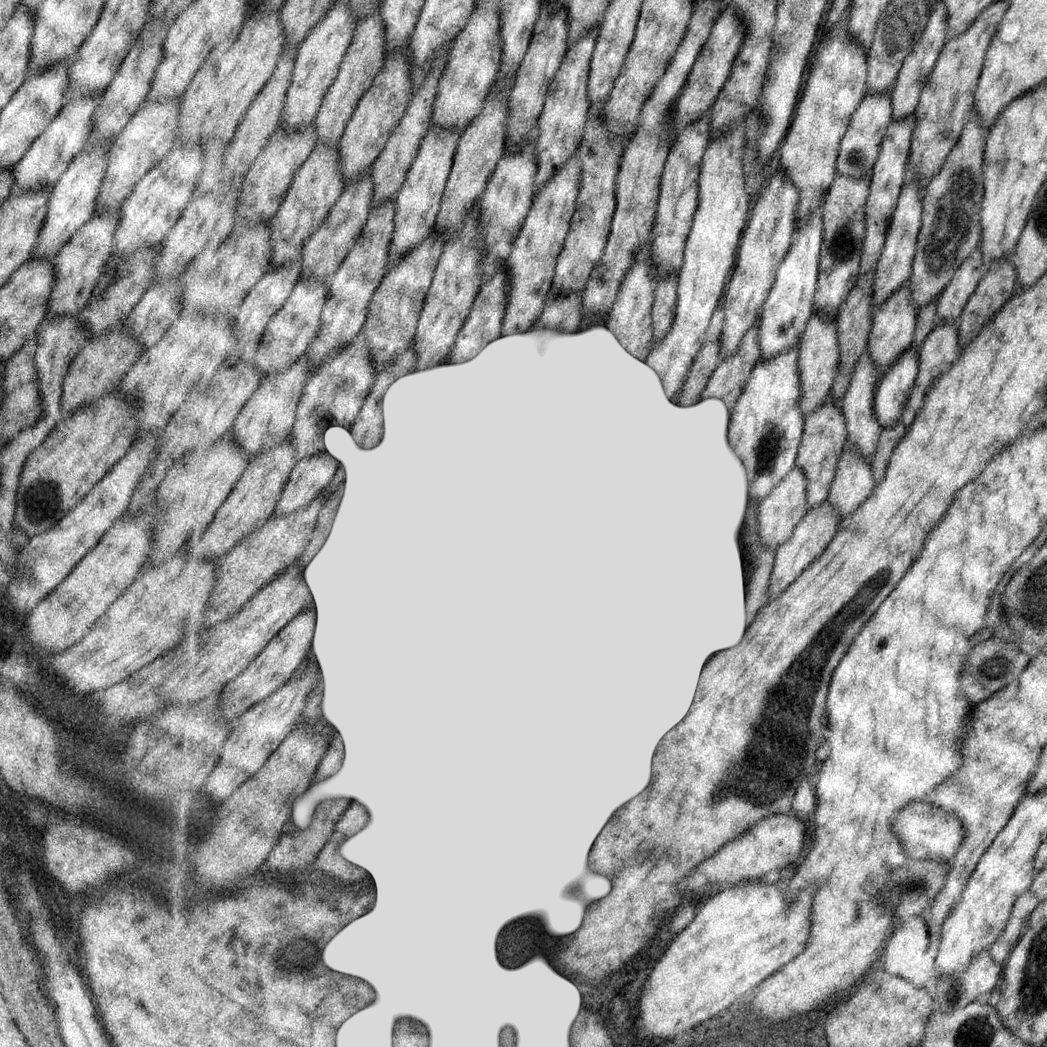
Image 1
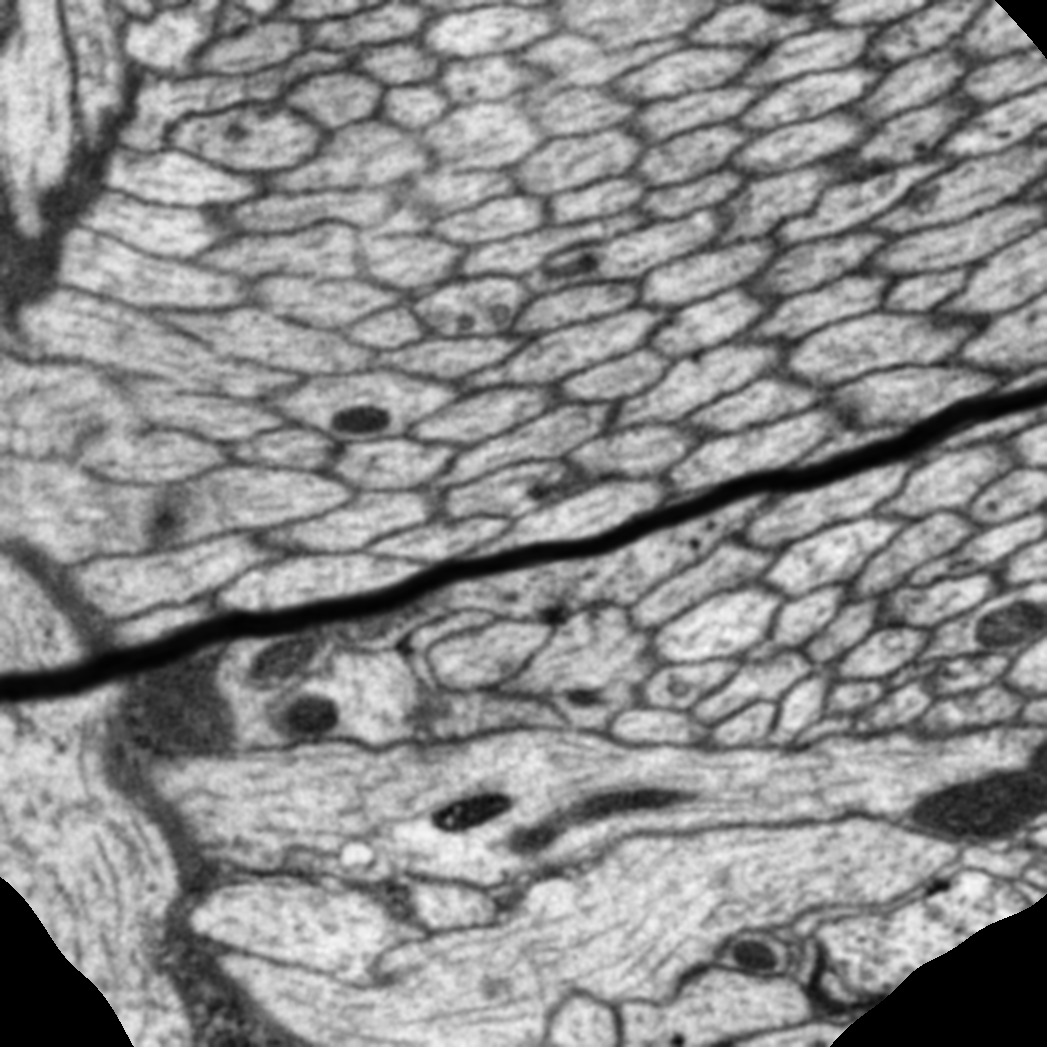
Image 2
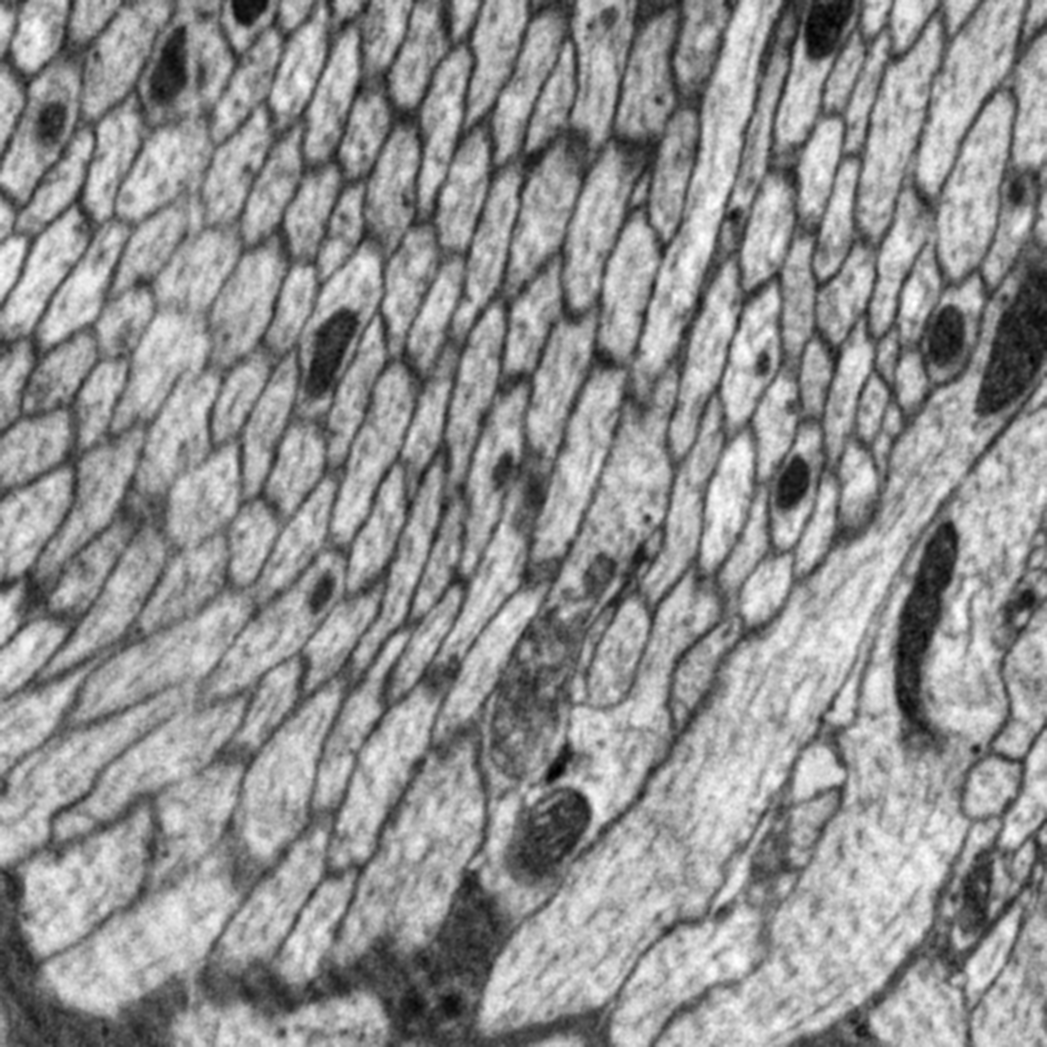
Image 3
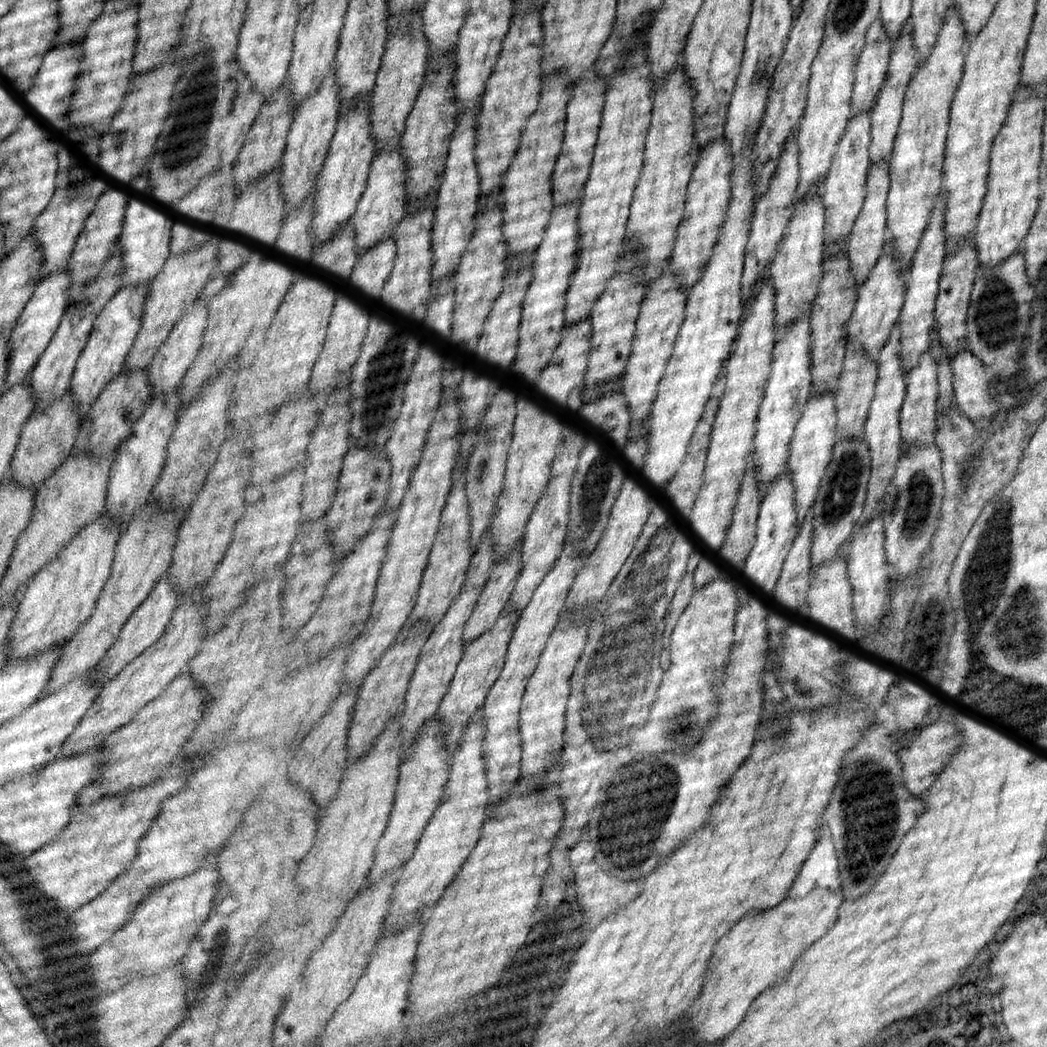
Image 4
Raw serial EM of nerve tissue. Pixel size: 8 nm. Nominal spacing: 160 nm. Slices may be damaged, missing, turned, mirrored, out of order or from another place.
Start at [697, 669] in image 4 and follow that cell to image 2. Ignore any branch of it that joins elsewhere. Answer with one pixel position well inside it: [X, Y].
[482, 660]

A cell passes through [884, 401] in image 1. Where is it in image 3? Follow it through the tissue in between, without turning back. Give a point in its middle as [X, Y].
[875, 400]

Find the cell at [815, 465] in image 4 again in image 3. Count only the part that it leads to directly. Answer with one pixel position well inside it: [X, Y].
[777, 421]

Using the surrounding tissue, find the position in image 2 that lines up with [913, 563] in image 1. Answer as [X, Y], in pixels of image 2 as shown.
[761, 814]

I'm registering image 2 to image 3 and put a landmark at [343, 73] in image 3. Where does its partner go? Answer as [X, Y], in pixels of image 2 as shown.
[770, 112]

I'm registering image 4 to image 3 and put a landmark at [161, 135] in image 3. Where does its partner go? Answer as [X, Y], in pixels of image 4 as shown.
[194, 154]

